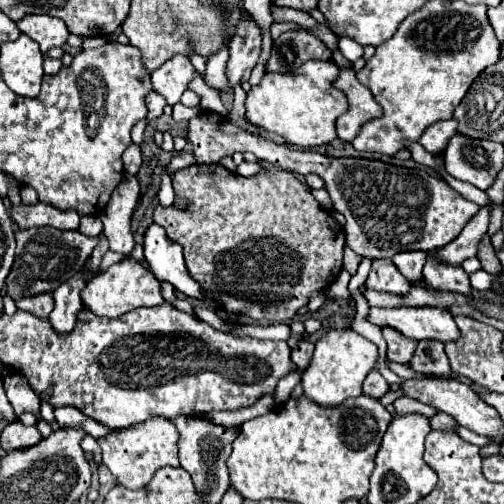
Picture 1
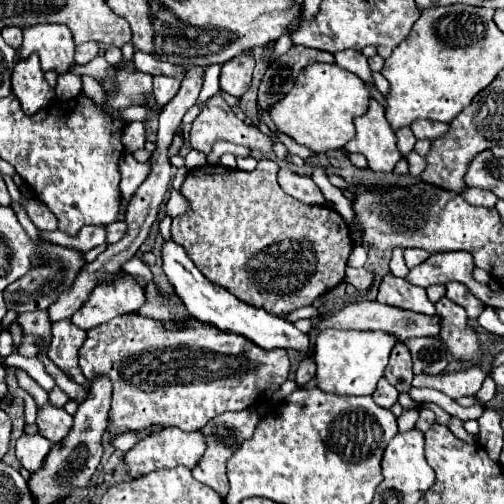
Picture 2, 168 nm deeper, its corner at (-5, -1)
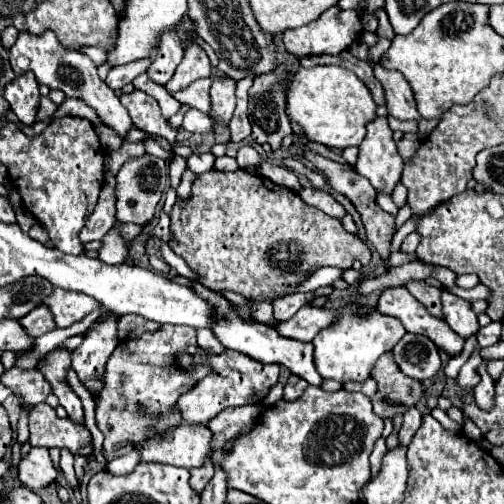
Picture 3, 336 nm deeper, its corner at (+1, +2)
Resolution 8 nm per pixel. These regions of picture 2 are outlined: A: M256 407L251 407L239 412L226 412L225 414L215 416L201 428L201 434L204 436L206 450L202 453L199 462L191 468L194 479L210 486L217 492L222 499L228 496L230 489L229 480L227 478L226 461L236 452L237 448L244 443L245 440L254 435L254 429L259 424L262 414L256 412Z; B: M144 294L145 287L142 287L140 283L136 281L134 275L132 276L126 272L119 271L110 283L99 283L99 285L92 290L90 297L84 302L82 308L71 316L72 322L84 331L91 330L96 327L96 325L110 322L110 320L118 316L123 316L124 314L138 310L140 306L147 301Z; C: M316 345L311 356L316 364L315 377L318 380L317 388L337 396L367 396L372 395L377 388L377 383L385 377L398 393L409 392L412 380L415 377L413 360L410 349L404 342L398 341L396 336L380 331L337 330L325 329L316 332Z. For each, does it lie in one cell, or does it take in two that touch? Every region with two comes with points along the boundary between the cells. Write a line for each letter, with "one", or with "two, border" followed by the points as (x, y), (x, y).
A: one
B: one
C: two, border (397, 340), (393, 344), (388, 356), (383, 376)

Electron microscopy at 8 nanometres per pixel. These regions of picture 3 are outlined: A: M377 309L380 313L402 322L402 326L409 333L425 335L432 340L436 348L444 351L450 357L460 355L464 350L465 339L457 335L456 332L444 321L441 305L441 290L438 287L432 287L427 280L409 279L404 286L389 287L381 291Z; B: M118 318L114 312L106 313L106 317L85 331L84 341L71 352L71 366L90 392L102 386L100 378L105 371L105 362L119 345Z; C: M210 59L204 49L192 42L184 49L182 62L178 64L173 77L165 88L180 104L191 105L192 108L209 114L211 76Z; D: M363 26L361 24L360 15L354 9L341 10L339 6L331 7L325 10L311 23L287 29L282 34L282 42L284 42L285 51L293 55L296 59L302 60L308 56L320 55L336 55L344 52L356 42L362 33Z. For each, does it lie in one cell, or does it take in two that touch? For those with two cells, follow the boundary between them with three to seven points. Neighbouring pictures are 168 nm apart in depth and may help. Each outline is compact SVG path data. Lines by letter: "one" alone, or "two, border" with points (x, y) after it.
A: two, border (402, 286), (431, 314), (442, 318)
B: one
C: two, border (208, 78), (203, 77), (193, 80), (171, 94)
D: one

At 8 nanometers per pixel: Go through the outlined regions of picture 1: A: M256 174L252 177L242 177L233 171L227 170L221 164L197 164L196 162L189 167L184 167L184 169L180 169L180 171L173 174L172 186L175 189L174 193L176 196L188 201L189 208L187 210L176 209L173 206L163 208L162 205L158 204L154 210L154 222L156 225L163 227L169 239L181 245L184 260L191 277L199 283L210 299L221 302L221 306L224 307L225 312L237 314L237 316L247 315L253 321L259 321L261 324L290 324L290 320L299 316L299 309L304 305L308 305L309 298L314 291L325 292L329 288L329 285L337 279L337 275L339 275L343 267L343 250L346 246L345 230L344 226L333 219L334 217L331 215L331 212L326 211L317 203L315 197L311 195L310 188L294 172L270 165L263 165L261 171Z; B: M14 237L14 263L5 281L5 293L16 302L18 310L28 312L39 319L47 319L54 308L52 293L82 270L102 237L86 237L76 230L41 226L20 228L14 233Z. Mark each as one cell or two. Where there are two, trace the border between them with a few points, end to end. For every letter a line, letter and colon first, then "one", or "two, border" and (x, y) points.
A: one
B: two, border (51, 294), (49, 292), (42, 292), (40, 294), (24, 296), (16, 302)

